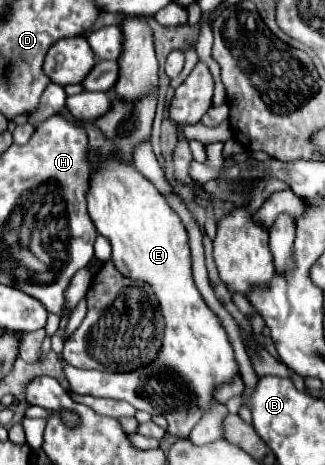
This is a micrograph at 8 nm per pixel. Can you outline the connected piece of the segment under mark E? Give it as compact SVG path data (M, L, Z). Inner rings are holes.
M80 121L88 135L88 155L96 155L94 167L90 167L88 179L88 213L98 229L110 241L111 259L118 271L126 277L142 279L152 285L166 321L162 349L158 359L144 369L132 373L94 373L72 367L62 357L62 335L73 309L86 296L92 283L88 269L79 270L71 279L64 296L64 317L58 331L52 336L52 351L62 363L64 375L70 383L70 391L78 395L108 397L128 401L134 409L164 415L168 421L166 435L188 437L202 413L214 403L212 389L218 383L230 381L238 373L232 345L226 337L220 319L208 309L196 283L192 279L192 259L188 247L188 235L180 217L168 207L160 191L128 161L118 155L116 145L92 123Z

